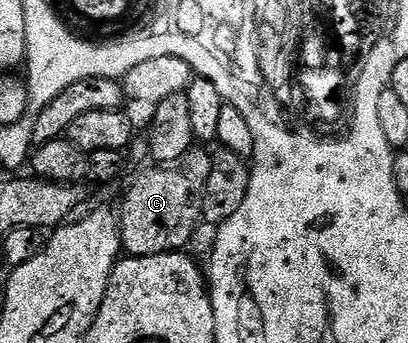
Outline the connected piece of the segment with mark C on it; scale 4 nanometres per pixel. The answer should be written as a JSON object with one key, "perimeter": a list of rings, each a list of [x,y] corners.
{"perimeter":[[[195,147],[168,165],[159,165],[139,173],[127,189],[123,206],[117,209],[121,249],[132,257],[148,257],[186,250],[195,228],[201,225],[205,183],[209,183],[211,153]]]}

